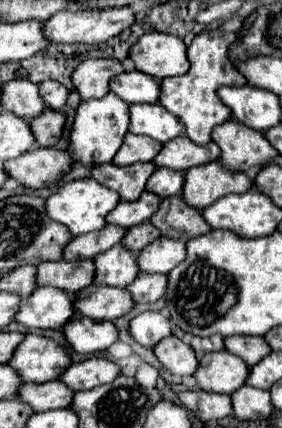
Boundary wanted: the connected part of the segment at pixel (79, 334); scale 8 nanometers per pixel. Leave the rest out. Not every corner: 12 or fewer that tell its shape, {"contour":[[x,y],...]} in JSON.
{"contour":[[72,318],[64,338],[78,354],[96,354],[118,340],[112,322]]}

